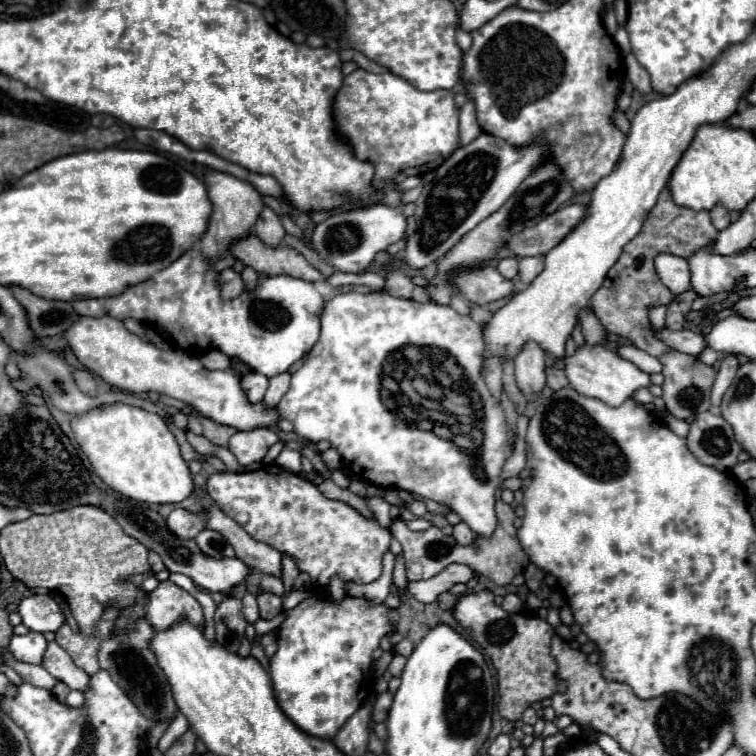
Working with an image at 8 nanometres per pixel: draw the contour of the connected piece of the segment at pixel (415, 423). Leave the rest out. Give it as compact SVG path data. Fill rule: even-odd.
M371 291L365 295L339 293L325 303L319 339L307 353L303 365L293 373L291 387L279 401L277 413L281 419L293 423L293 431L301 439L313 443L329 441L339 451L347 471L359 481L403 489L447 505L475 535L489 537L497 525L493 507L495 491L501 483L501 467L513 453L509 441L517 437L511 437L503 407L483 381L483 351L485 343L479 323L449 305L441 307L437 303L399 299L387 291ZM417 363L429 363L427 369L435 369L435 385L439 385L439 395L443 397L435 393L433 399L421 399L419 405L409 401L403 393L403 381L415 377L413 369L419 367Z

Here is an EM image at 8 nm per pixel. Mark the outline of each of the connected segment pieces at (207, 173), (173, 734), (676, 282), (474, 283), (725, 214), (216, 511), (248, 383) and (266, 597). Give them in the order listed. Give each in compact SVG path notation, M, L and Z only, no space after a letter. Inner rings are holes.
M199 167L199 171L203 173L203 183L205 183L209 199L213 203L213 213L207 221L207 231L201 237L201 241L197 243L197 247L207 257L217 259L219 253L229 249L229 243L233 243L233 241L237 241L237 239L241 239L253 231L253 225L255 225L255 221L263 209L263 197L249 181L237 179L229 173L221 173L221 171L215 171L209 167Z
M178 712L164 735L159 740L157 748L161 752L166 751L188 729L189 723L187 721L187 718L181 712Z
M661 253L661 255L657 255L657 259L653 263L655 263L655 271L657 271L659 279L663 281L663 285L667 285L671 289L673 295L679 295L691 287L689 267L683 257Z
M493 267L461 271L461 275L453 275L453 283L457 283L457 293L477 305L487 305L517 291L517 287L509 279L503 279L503 275Z
M717 203L717 207L713 207L711 209L711 219L713 219L713 225L721 231L721 229L725 229L729 223L731 223L731 217L729 217L729 211L725 209L725 207L721 207L719 203Z
M219 507L207 509L207 527L219 531L235 549L235 555L247 563L249 567L281 577L281 553L267 543L255 541L251 535L245 533L231 517L227 517Z
M251 371L249 375L241 377L241 389L245 391L245 397L249 399L249 403L259 403L267 389L267 377Z
M261 591L259 609L261 609L261 619L273 619L281 611L281 597L269 591Z

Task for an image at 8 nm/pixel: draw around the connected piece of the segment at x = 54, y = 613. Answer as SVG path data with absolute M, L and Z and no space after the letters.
M31 595L25 597L19 607L17 613L23 619L23 625L31 631L57 631L63 623L65 617L59 609L59 605L51 599L51 595Z

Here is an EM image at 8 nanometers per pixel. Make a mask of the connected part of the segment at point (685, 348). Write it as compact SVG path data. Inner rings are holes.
M651 327L651 331L653 331L653 335L657 335L657 339L661 339L667 347L677 349L677 351L681 351L681 353L699 355L699 353L707 347L707 343L705 343L703 335L697 335L697 333L689 331L689 329L671 331L671 329L663 327L661 331L655 331L655 329Z

